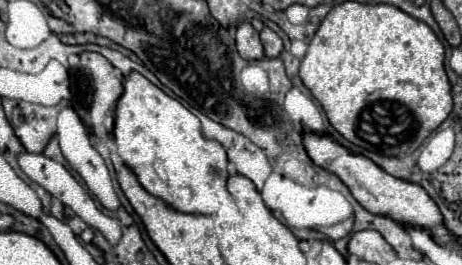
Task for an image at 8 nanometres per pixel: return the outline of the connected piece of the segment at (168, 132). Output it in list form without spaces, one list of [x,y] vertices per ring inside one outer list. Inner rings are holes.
[[[130,71],[128,77],[124,77],[124,91],[116,103],[116,115],[114,115],[114,141],[116,141],[116,147],[118,147],[118,155],[122,159],[122,163],[126,163],[138,177],[140,185],[154,197],[160,197],[162,201],[166,201],[168,205],[172,205],[174,209],[182,211],[182,213],[200,213],[200,215],[218,215],[220,219],[224,219],[226,223],[236,223],[238,219],[238,209],[236,209],[236,203],[232,199],[232,195],[228,193],[226,189],[226,179],[228,179],[228,157],[226,157],[226,151],[224,147],[218,143],[218,141],[212,141],[212,139],[206,139],[200,131],[200,119],[196,115],[192,115],[178,99],[174,97],[168,97],[162,89],[158,89],[154,83],[150,83],[146,77],[142,77],[138,71]]]

